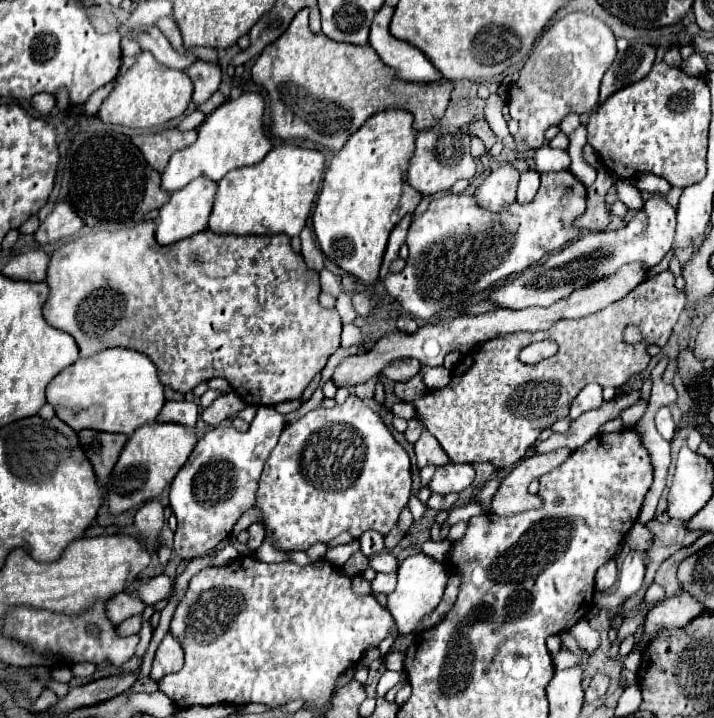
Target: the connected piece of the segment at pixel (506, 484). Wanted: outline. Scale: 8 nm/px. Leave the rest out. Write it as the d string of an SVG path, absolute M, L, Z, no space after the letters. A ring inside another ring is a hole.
M555 449L545 455L533 455L523 459L499 485L493 503L491 513L495 515L515 515L527 509L535 509L541 505L541 499L537 495L527 493L527 485L531 479L539 477L539 471L551 471L557 465L561 465L569 457L569 449Z

